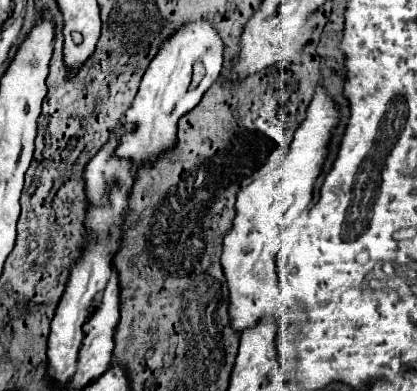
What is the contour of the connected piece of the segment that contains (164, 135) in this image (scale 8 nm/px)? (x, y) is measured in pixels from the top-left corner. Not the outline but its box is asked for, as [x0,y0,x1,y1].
[118,17,224,165]

